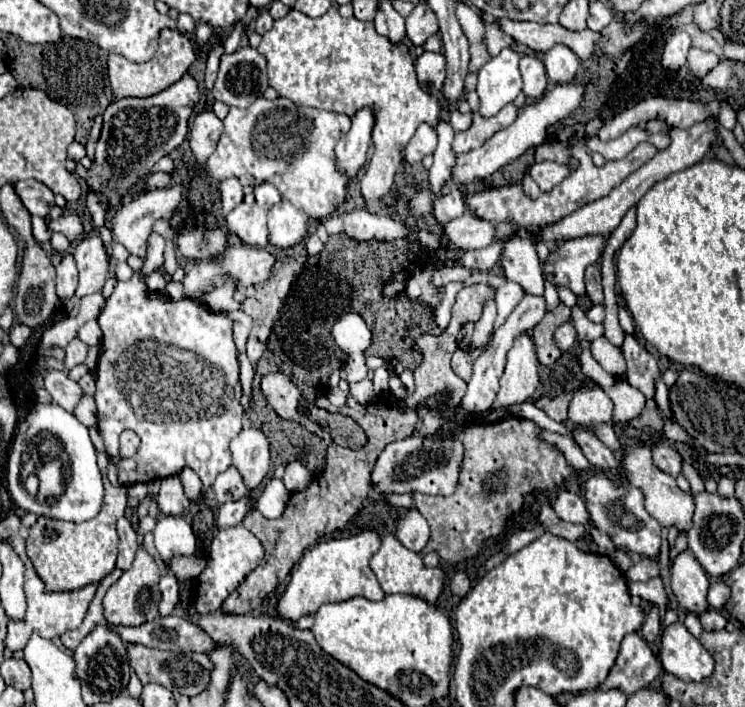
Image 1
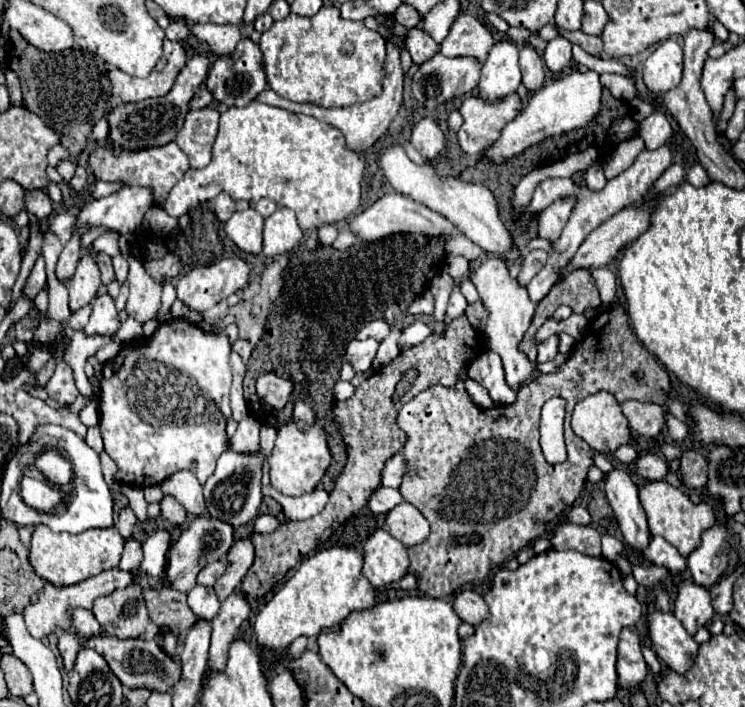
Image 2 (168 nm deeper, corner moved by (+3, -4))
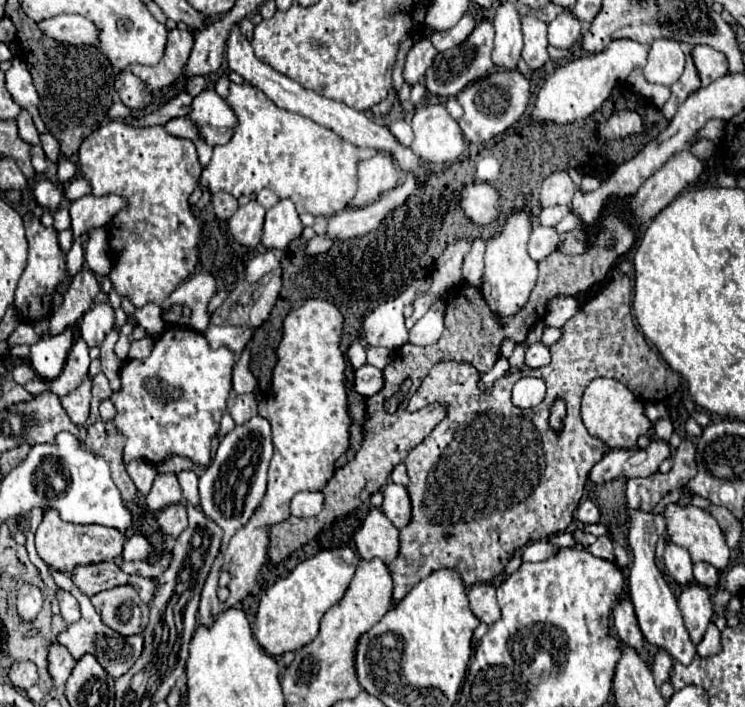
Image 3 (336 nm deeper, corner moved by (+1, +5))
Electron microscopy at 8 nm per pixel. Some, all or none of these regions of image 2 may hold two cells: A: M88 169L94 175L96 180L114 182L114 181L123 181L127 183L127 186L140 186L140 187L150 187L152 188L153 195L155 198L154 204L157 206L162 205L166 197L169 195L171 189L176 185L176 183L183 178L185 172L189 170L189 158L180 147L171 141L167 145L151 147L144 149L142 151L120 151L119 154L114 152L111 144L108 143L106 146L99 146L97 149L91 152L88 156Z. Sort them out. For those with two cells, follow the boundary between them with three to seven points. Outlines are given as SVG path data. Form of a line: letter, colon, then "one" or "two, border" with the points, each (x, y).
A: one

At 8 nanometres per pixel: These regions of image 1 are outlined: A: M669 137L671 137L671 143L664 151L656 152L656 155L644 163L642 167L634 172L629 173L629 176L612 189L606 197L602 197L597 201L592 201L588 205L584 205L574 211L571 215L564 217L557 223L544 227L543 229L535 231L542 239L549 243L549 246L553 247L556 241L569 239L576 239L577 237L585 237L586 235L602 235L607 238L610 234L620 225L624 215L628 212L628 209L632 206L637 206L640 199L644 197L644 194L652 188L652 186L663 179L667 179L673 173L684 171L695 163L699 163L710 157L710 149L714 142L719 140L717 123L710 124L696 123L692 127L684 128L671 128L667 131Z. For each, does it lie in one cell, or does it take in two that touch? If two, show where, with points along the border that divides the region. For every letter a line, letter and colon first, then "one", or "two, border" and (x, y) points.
A: one

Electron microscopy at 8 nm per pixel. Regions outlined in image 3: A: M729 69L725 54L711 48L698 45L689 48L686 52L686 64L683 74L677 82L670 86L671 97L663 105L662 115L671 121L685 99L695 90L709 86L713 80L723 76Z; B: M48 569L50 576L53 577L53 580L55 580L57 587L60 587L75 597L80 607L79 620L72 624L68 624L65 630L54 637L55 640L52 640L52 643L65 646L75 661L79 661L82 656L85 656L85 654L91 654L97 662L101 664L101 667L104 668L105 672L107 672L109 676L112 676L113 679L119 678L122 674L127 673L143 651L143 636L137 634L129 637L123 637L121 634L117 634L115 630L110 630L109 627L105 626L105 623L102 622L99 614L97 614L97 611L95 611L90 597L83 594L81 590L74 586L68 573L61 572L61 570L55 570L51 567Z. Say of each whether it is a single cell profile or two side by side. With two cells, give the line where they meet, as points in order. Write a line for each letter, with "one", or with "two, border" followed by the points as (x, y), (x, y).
A: two, border (688, 50), (695, 68), (701, 86)
B: one

